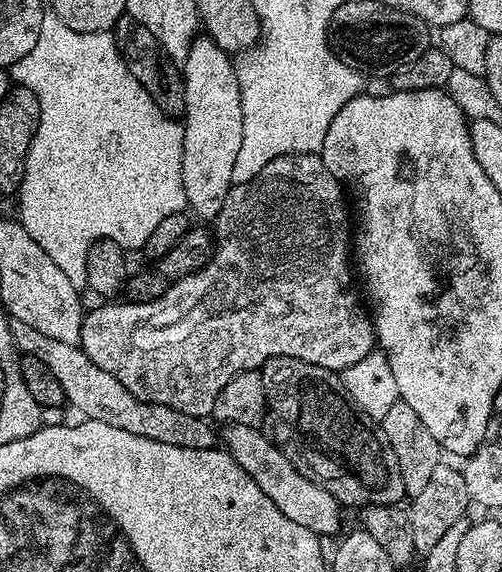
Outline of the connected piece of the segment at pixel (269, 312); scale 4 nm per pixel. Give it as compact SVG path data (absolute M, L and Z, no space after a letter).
M297 153L266 163L266 167L262 167L257 177L241 185L233 184L232 190L226 195L226 203L222 203L222 211L218 211L214 222L214 248L206 267L171 282L167 291L153 301L128 299L125 300L125 305L100 303L97 309L89 308L80 328L80 348L95 365L114 375L114 379L118 379L118 383L122 383L122 387L126 387L138 400L162 404L185 412L186 415L201 418L207 418L211 414L222 387L226 387L226 383L230 383L234 375L251 369L259 370L278 357L302 359L306 363L337 371L350 368L373 351L374 325L370 320L369 310L360 306L361 294L358 289L356 294L356 289L352 286L354 269L350 264L350 209L349 206L348 209L344 206L344 193L346 194L345 186L334 175L330 175L330 171L326 171L322 159L316 153Z

